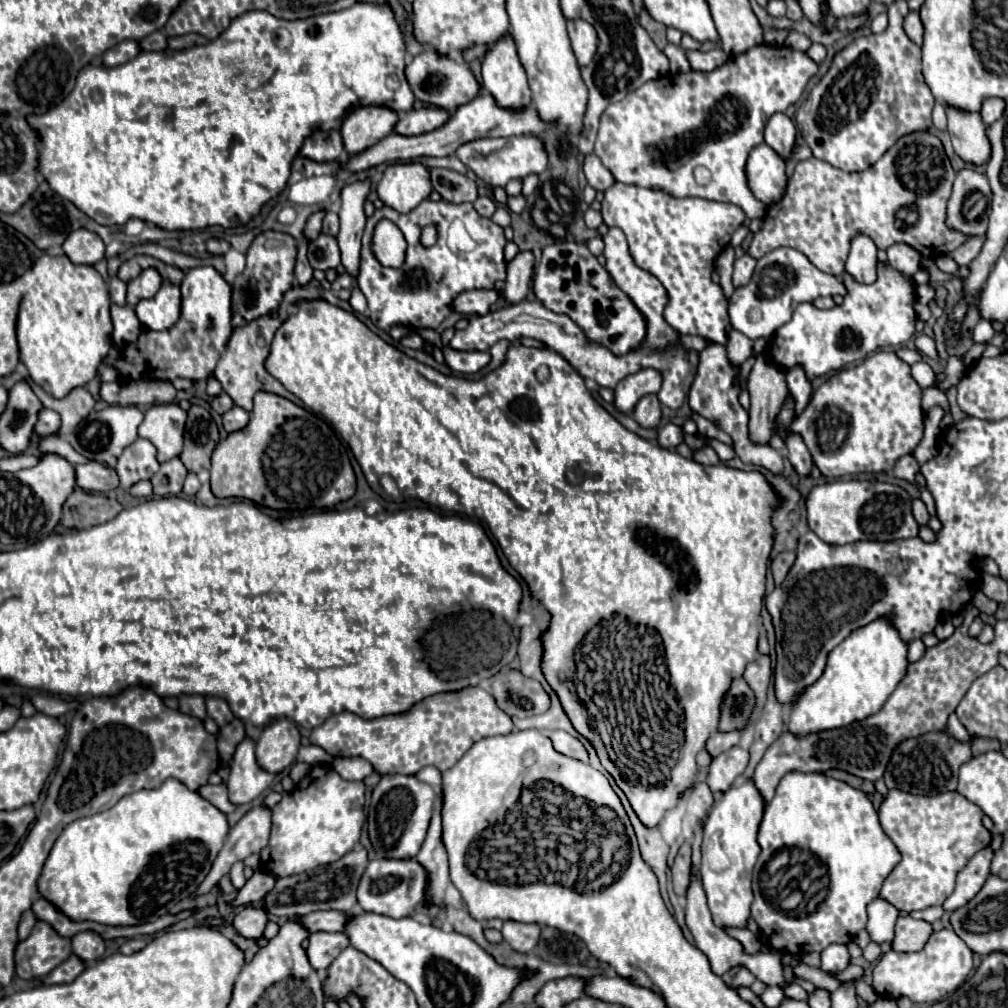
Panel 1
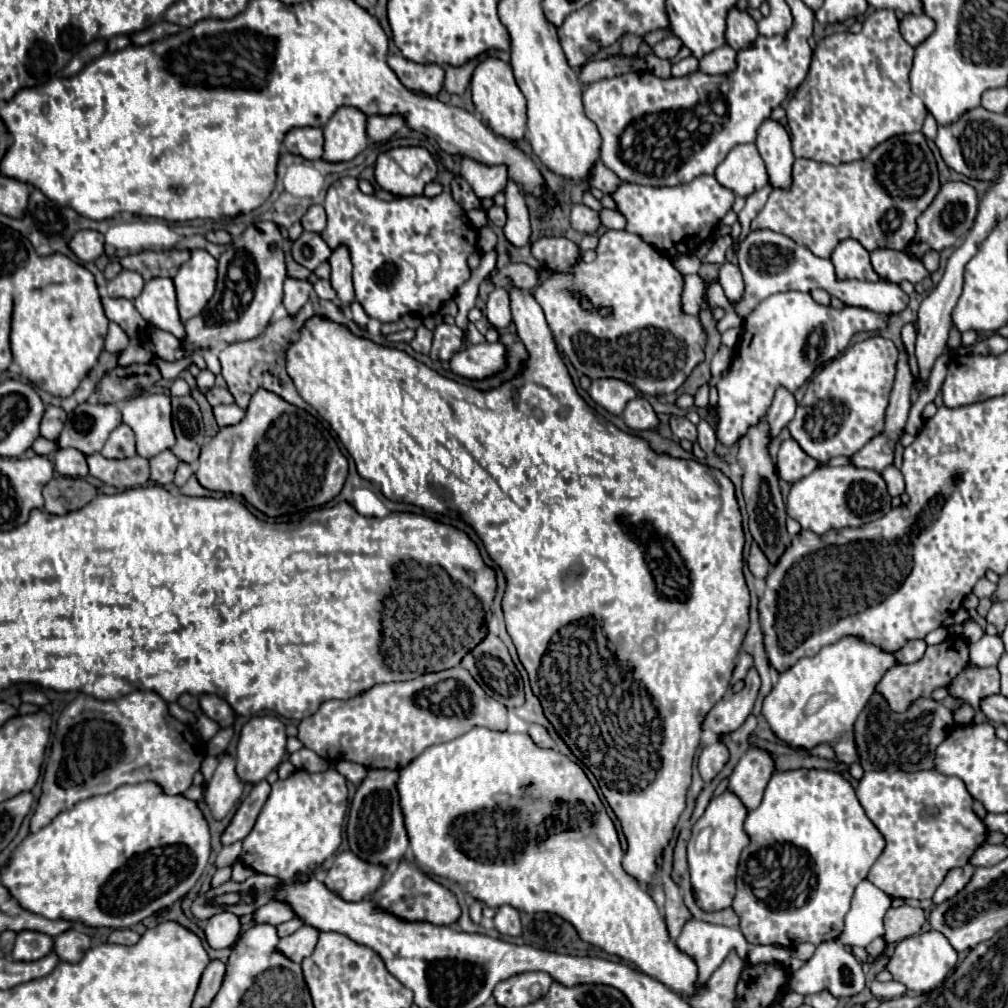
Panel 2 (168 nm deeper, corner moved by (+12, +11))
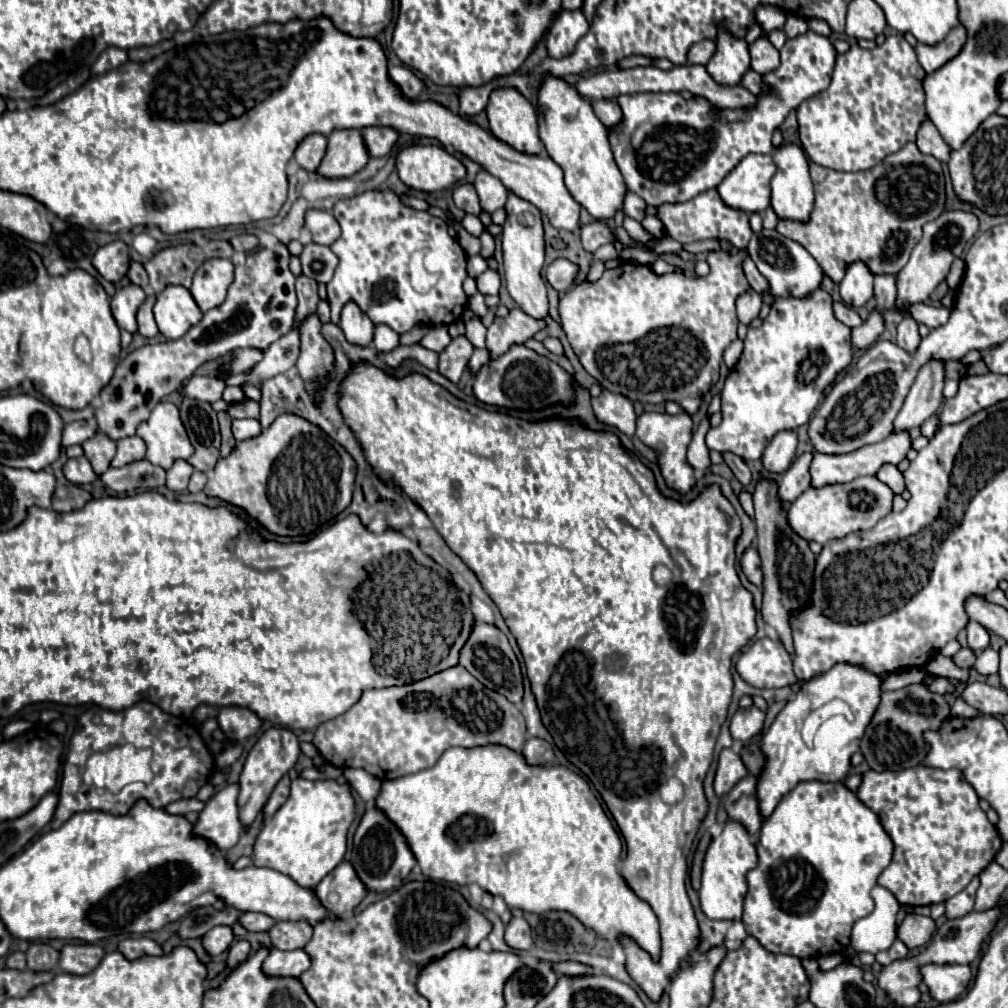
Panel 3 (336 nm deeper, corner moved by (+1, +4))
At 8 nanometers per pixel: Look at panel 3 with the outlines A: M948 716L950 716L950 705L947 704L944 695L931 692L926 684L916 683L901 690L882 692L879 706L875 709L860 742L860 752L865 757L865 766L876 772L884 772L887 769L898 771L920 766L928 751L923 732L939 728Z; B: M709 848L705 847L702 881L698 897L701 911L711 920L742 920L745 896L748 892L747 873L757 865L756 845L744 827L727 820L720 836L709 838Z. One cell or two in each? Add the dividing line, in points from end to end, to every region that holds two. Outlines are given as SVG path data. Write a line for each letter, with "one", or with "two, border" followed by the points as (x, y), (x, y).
A: one
B: one

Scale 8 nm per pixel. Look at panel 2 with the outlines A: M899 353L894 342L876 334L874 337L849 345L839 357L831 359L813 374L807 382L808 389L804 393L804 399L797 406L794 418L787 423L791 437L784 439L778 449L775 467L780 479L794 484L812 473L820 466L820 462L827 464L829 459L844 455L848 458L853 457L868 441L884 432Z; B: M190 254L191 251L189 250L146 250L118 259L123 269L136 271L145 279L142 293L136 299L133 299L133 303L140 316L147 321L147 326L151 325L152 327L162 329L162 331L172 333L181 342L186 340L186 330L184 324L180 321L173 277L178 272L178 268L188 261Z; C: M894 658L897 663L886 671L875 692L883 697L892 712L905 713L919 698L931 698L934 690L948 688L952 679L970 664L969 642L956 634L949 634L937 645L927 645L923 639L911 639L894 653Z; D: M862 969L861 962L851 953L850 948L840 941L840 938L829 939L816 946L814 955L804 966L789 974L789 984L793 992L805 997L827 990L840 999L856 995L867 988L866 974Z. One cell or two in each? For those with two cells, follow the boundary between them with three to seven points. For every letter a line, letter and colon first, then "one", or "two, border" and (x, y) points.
A: two, border (792, 436), (795, 442), (808, 455), (819, 462)
B: two, border (172, 278), (155, 276), (145, 281)
C: two, border (927, 645), (923, 654), (917, 660), (909, 663), (897, 663)
D: one

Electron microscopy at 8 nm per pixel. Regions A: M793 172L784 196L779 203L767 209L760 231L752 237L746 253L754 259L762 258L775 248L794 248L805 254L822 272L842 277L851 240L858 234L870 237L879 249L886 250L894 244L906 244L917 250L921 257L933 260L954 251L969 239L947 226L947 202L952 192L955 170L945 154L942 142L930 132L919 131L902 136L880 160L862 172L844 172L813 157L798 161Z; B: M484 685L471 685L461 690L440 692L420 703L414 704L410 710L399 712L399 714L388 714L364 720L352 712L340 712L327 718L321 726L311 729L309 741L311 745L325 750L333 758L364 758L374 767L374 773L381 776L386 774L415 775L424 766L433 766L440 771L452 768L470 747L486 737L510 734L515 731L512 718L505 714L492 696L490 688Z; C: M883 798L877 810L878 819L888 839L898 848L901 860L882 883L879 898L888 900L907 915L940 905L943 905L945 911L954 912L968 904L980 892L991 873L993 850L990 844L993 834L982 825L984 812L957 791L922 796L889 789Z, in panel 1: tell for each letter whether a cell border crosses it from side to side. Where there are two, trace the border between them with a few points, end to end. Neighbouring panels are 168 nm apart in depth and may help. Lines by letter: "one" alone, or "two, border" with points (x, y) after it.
A: one
B: one
C: two, border (989, 847), (980, 849), (956, 875), (954, 887), (943, 901), (943, 905)

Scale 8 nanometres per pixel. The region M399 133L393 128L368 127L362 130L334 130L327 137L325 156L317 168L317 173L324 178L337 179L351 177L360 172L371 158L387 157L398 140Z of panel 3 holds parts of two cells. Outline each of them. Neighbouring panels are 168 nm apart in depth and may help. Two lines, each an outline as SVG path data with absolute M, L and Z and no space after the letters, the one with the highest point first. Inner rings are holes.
M368 127L363 128L361 136L371 158L387 157L398 140L399 133L393 128Z
M334 130L328 134L325 156L316 171L327 179L350 178L369 160L360 130Z

